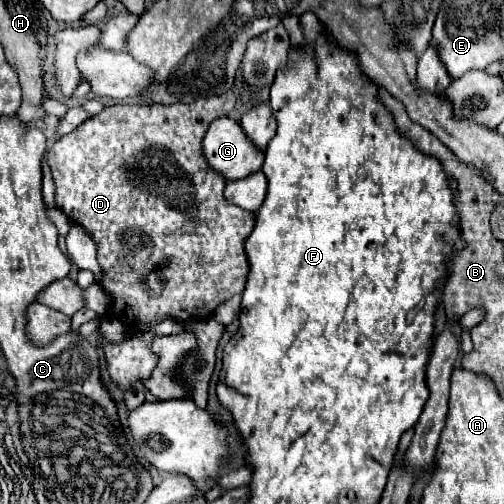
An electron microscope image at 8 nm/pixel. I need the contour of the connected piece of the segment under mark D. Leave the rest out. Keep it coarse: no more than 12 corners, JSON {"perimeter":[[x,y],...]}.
{"perimeter":[[233,91],[111,105],[47,153],[97,247],[111,381],[241,295],[253,213],[201,153]]}

